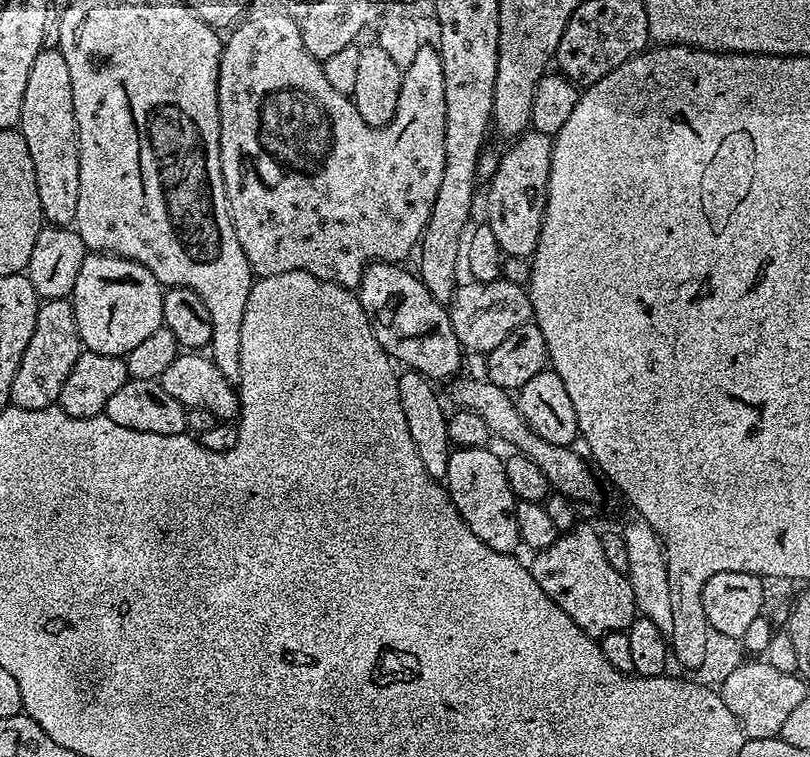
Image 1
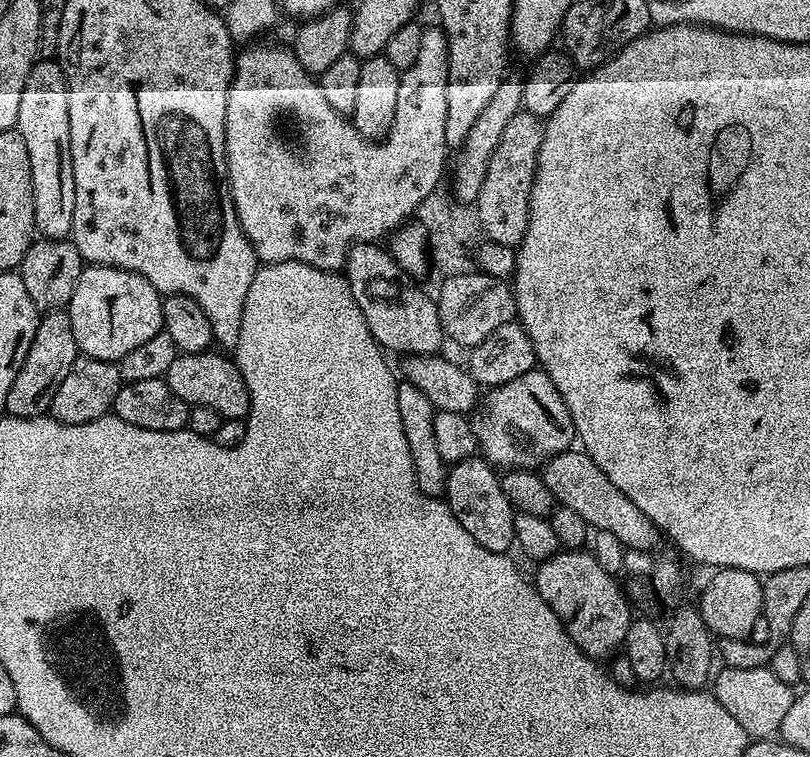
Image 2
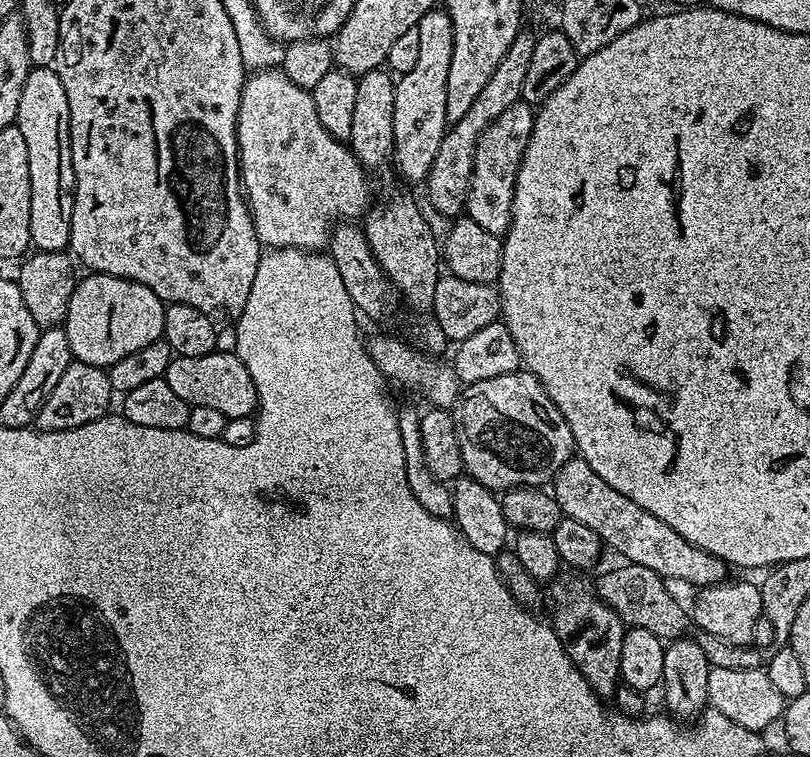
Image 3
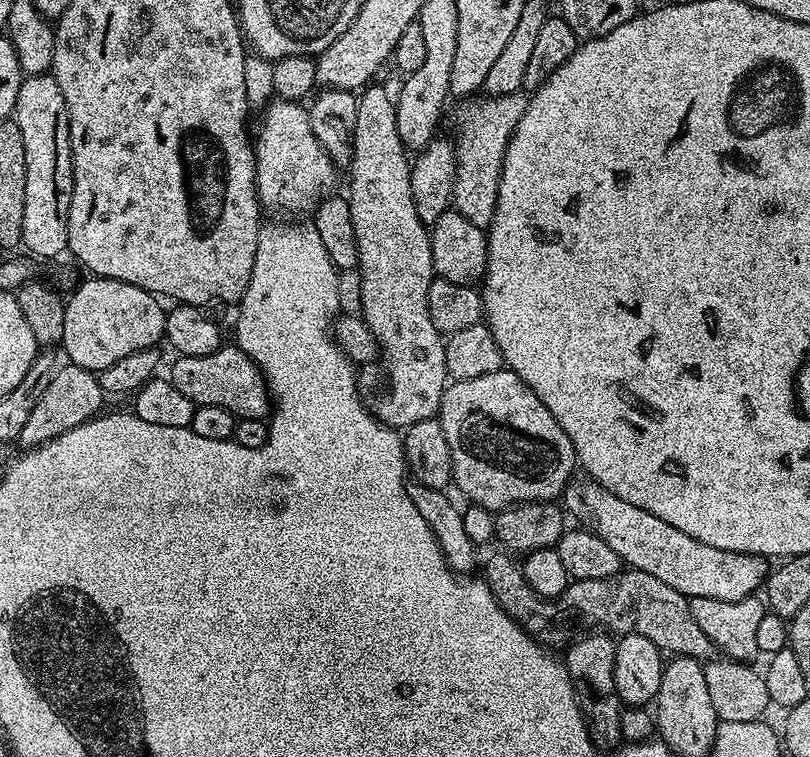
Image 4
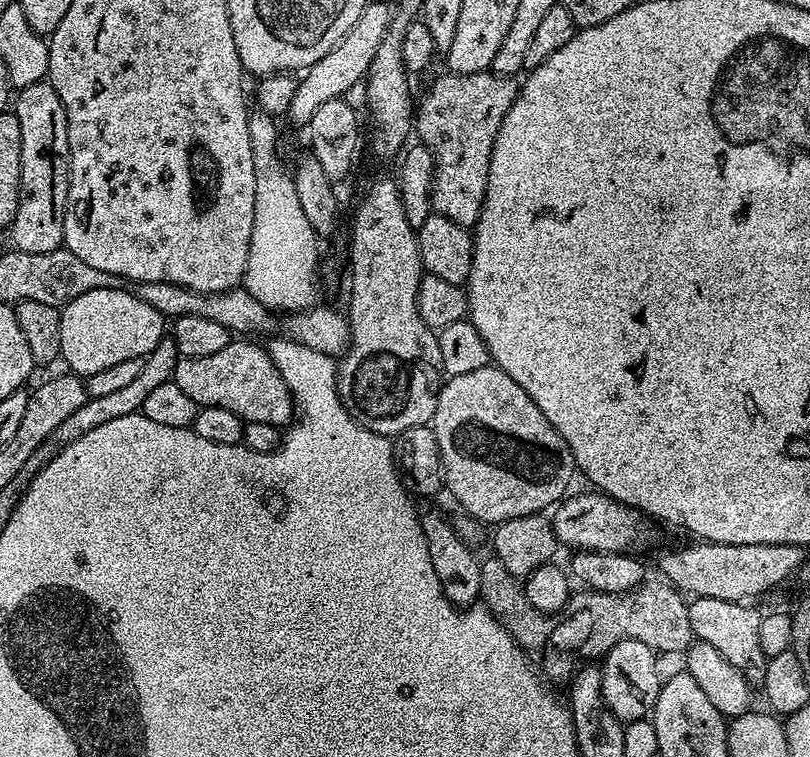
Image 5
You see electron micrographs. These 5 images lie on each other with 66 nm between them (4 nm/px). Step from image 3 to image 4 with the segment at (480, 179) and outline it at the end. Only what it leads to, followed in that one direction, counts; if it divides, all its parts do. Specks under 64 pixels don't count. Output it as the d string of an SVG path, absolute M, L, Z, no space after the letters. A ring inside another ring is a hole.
M523 91L505 96L485 95L484 100L472 98L456 120L456 181L452 187L451 207L474 226L487 229L496 213L500 175L504 169L506 146L526 110L529 97Z

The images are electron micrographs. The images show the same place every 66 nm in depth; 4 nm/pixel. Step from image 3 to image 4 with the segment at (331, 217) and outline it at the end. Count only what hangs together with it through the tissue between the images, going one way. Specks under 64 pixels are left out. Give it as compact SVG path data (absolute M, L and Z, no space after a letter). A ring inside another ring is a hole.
M276 98L263 112L260 129L254 132L256 197L260 199L261 209L289 212L292 218L303 217L300 215L311 213L327 193L324 191L335 182L337 165L314 136L308 121L308 108L303 103Z

